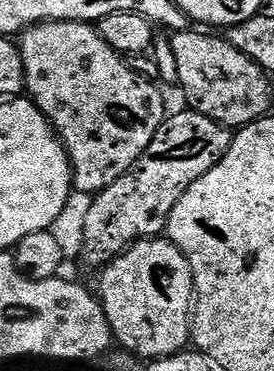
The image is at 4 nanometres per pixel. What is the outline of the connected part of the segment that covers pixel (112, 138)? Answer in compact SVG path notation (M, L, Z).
M65 21L64 23L37 23L34 27L28 27L26 31L22 32L17 46L21 53L23 68L25 69L26 94L29 96L31 102L39 108L40 113L51 122L51 126L55 128L55 134L59 136L59 140L63 143L63 148L67 150L67 159L71 162L74 190L78 194L80 191L81 194L87 195L86 197L98 195L100 191L103 191L109 185L113 185L113 181L120 179L143 156L145 149L153 141L157 129L163 124L165 118L162 93L155 88L156 84L152 80L133 73L133 69L129 69L127 59L120 55L118 51L113 50L109 45L109 41L105 41L105 37L101 37L99 30L90 23L74 23L73 21Z

